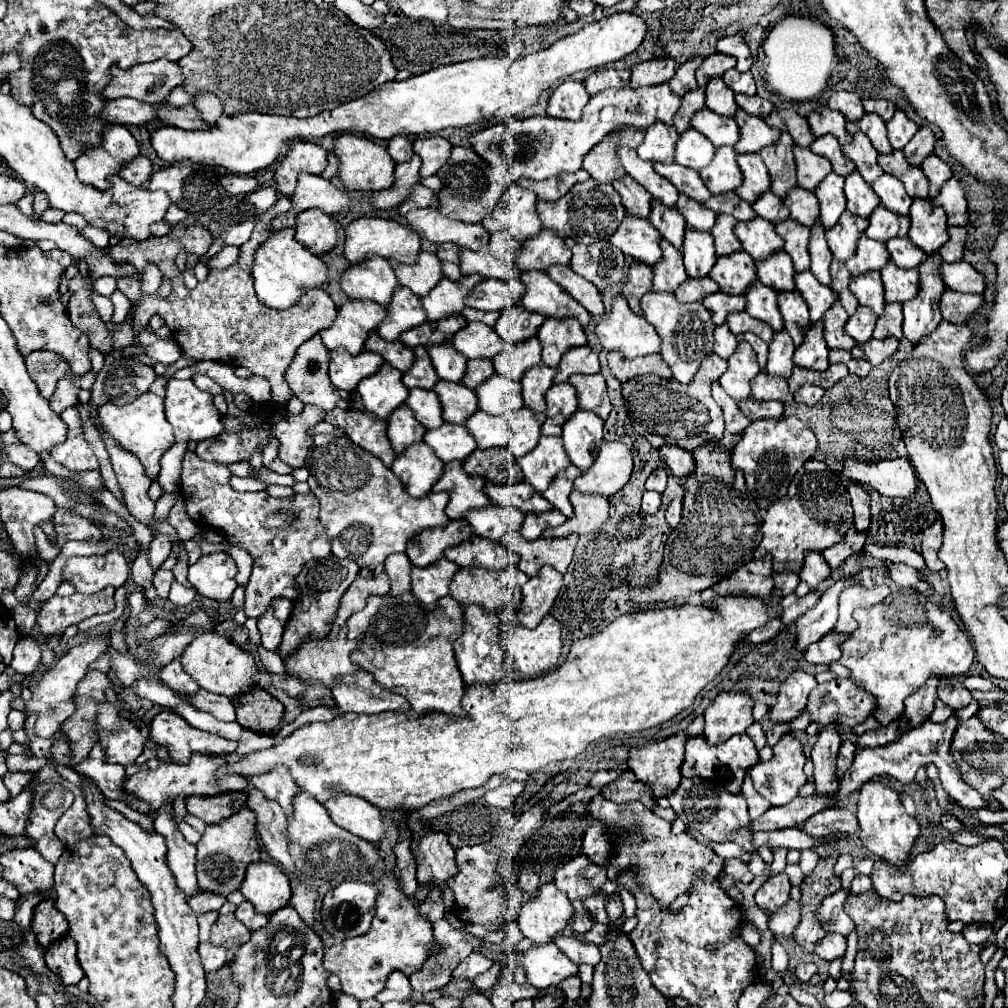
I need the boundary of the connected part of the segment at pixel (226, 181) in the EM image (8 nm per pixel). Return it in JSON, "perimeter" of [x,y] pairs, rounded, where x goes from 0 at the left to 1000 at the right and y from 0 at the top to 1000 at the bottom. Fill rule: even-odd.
{"perimeter":[[[225,173],[219,177],[219,185],[229,192],[249,192],[255,188],[255,179],[251,175],[235,175],[235,173]]]}

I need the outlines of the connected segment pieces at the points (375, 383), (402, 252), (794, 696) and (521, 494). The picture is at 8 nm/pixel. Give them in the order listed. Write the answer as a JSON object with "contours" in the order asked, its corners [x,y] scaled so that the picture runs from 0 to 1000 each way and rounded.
{"contours":[[[[382,361],[372,373],[358,377],[352,389],[358,393],[360,407],[370,411],[374,417],[384,417],[388,409],[402,401],[406,393],[406,387],[398,379],[398,369],[386,361]]],[[[354,216],[342,226],[344,238],[342,238],[342,256],[348,262],[358,262],[366,254],[378,254],[384,258],[394,258],[400,262],[412,262],[414,254],[418,250],[418,238],[416,232],[404,224],[398,224],[392,218],[380,218],[380,216]]],[[[789,665],[783,673],[775,679],[771,698],[765,702],[765,714],[769,716],[785,716],[791,712],[801,698],[803,687],[811,681],[809,673],[803,667]]],[[[515,478],[515,480],[507,480],[507,482],[481,480],[481,490],[487,494],[487,500],[511,502],[521,510],[539,510],[545,504],[549,504],[549,500],[545,500],[523,478]]]]}

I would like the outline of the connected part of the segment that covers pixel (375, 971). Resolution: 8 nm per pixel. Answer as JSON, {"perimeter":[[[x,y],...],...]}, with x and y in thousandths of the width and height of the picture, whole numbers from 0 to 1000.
{"perimeter":[[[380,869],[378,879],[380,881],[374,889],[374,903],[366,925],[356,931],[340,933],[338,937],[330,937],[320,950],[320,958],[328,966],[336,968],[338,982],[354,992],[370,990],[376,982],[382,980],[384,968],[392,962],[400,964],[402,968],[414,964],[422,954],[426,940],[430,938],[428,915],[416,907],[414,895],[398,885],[392,869]]]}

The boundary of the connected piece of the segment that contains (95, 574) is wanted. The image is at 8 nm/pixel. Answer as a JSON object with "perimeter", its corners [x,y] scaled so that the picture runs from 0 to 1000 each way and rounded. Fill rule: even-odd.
{"perimeter":[[[112,546],[102,552],[70,554],[63,565],[63,573],[80,589],[94,589],[104,581],[120,583],[126,577],[128,563],[120,548]]]}

